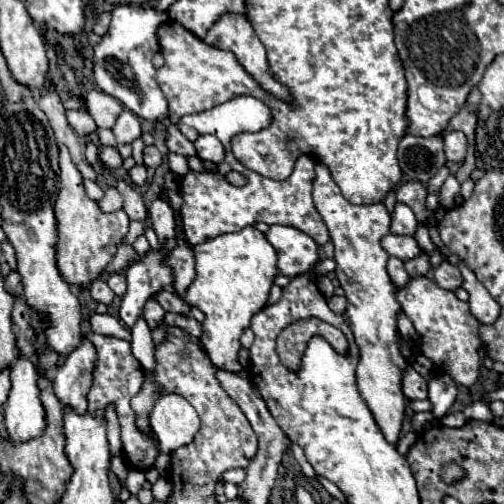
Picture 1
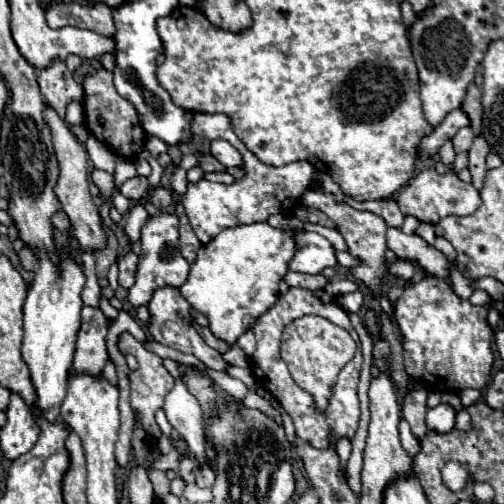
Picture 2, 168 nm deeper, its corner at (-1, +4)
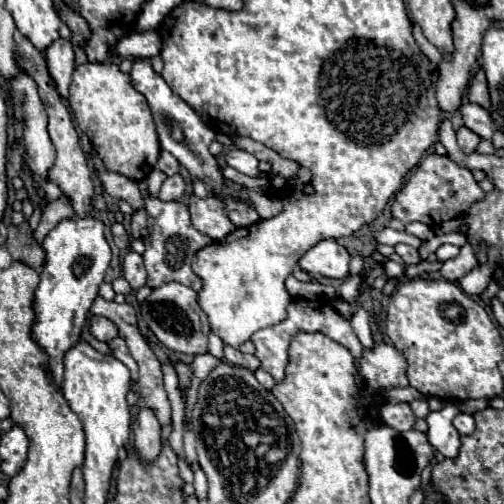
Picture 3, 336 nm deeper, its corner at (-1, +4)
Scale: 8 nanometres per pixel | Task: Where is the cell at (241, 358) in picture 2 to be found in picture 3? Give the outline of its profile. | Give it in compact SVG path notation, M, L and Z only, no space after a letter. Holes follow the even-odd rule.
M212 331L208 335L208 340L208 352L214 357L222 359L224 357L224 343L222 343L222 340Z

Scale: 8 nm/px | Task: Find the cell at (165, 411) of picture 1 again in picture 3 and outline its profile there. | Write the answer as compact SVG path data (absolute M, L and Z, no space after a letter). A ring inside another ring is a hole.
M196 469L194 471L194 487L196 487L196 497L202 501L206 499L206 491L208 491L208 481L206 481L206 475L202 469Z

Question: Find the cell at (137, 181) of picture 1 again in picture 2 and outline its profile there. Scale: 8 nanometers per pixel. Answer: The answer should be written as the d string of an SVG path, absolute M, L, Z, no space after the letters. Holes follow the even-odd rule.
M134 177L134 179L128 179L122 187L120 187L120 193L124 195L124 197L128 197L128 199L140 199L144 193L146 193L146 189L148 189L148 179L146 177Z

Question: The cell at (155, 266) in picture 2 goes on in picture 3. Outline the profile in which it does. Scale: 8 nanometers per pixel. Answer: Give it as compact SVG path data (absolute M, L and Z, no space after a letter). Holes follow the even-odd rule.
M150 193L144 197L144 209L148 213L148 217L154 217L154 227L152 233L148 233L144 237L144 263L146 263L146 271L148 271L148 287L156 289L164 283L170 281L178 281L182 285L192 287L194 291L200 291L200 277L194 275L194 271L190 269L190 261L196 255L198 249L202 249L204 245L210 245L212 239L204 237L204 233L200 233L192 221L190 221L190 213L188 207L180 201L160 201L158 197L150 197Z

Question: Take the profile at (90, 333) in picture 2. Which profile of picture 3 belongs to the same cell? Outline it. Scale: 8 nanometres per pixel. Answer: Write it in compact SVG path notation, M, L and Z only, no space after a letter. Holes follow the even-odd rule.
M92 315L92 333L98 341L112 341L114 337L118 337L116 325L110 319L98 315Z

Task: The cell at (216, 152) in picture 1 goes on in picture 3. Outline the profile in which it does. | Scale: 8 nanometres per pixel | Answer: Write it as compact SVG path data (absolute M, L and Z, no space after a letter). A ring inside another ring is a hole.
M232 147L226 155L226 161L230 167L234 167L236 171L244 173L244 175L252 175L252 177L266 177L266 173L262 173L258 169L258 159L248 153L248 151L242 151L238 147Z

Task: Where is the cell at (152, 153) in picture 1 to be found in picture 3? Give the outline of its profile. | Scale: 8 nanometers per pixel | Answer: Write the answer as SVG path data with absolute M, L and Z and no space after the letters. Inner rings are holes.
M162 151L162 153L160 153L160 159L158 159L158 163L156 163L156 169L164 171L166 175L174 175L174 173L178 173L180 163L178 163L168 151Z

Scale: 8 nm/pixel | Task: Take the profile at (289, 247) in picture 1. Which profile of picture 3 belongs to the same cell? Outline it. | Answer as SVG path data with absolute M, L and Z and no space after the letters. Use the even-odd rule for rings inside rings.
M324 239L308 249L298 265L308 273L318 273L328 279L346 279L350 271L350 253L334 239Z

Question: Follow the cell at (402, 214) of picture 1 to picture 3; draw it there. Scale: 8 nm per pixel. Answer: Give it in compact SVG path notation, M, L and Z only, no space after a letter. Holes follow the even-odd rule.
M408 223L406 225L406 233L414 235L414 237L418 237L422 241L428 241L428 239L434 237L434 231L428 225L424 225L424 223Z

